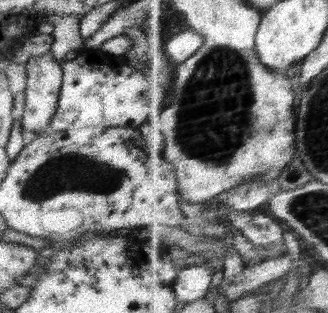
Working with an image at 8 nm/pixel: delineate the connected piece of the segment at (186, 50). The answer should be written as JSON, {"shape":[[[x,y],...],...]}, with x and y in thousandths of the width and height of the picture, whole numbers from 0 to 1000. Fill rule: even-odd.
{"shape":[[[570,83],[552,105],[500,105],[491,118],[506,176],[534,201],[558,204],[625,144],[625,115]],[[503,118],[503,125],[497,125]]]}

